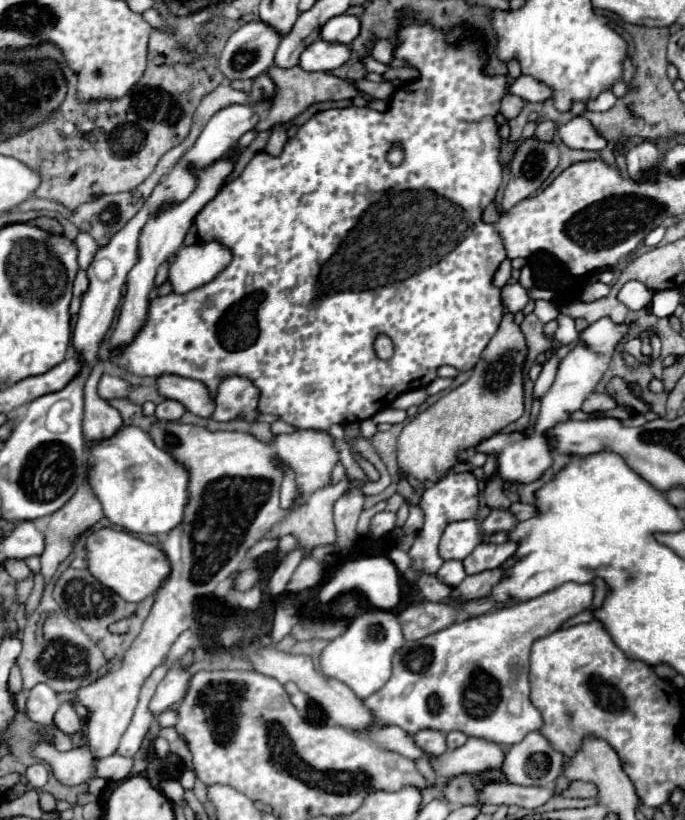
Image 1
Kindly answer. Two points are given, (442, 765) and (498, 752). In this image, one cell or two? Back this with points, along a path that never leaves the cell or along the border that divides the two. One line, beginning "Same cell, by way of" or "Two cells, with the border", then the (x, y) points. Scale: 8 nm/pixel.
Same cell, by way of (470, 761)

